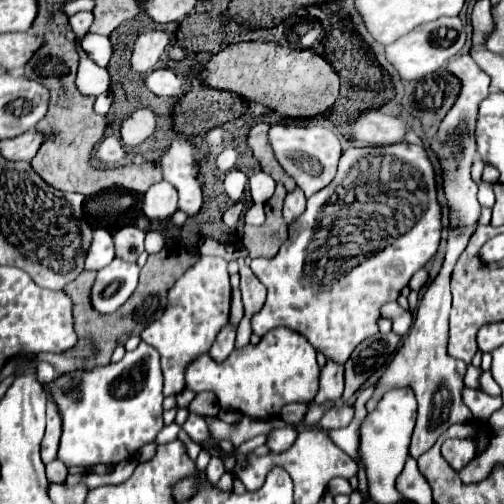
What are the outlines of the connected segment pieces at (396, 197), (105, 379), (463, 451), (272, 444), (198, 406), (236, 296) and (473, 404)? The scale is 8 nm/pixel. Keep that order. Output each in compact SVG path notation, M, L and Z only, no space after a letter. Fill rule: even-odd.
M404 142L381 148L348 148L339 160L334 182L332 182L330 186L326 186L324 190L320 190L320 194L314 194L312 198L308 198L306 212L300 216L300 222L296 222L296 226L290 226L290 238L288 238L286 244L280 248L280 252L276 254L276 258L272 258L272 260L268 260L268 258L256 258L251 261L251 270L258 276L258 280L264 282L264 286L268 288L268 300L266 300L264 308L262 308L260 312L256 312L254 318L252 318L252 330L254 330L254 334L256 334L258 338L262 338L266 332L270 332L270 330L274 330L274 328L278 328L278 326L286 326L286 328L298 332L300 336L304 336L304 338L316 348L316 352L322 352L328 360L332 360L332 362L336 362L336 364L344 364L344 362L350 358L352 350L354 350L364 338L368 338L368 336L372 336L372 334L378 332L380 306L382 306L384 302L396 300L398 294L400 294L400 290L402 290L404 286L408 286L408 282L410 282L410 278L414 276L414 272L418 272L420 268L424 268L426 262L436 254L436 250L438 250L438 246L440 246L442 228L444 228L444 226L442 226L442 206L440 206L440 202L438 202L438 188L436 188L434 166L432 166L432 162L430 162L430 158L428 158L428 154L426 154L424 148ZM396 172L400 174L400 178L394 178ZM402 176L406 176L406 180L408 180L408 176L412 176L412 180L410 180L408 184L402 184ZM344 178L348 180L348 184L356 184L358 188L356 188L356 190L350 190L350 188L348 188L346 192L342 190L342 192L336 194L336 190L340 190L340 186L344 186ZM402 208L404 208L404 216L406 216L406 218L412 218L412 214L420 214L420 218L416 218L416 222L412 222L412 226L408 226L408 230L404 230L404 222L398 220L400 214L402 214Z
M140 342L136 350L126 352L118 364L66 374L44 390L54 398L64 422L58 460L68 468L92 464L114 466L136 456L136 452L144 444L154 442L164 428L160 354L146 342Z
M472 438L466 440L446 440L442 444L442 456L452 464L455 470L462 470L474 458L476 442Z
M291 427L273 430L268 435L266 446L274 453L288 450L294 443L298 433Z
M200 392L194 402L190 404L190 410L200 414L200 412L216 412L218 416L218 400L216 400L216 394L214 392Z
M236 288L231 295L231 308L229 321L237 327L244 316L244 307L241 299L241 292Z
M464 388L464 404L470 408L470 412L476 420L488 420L492 416L492 412L496 412L502 406L502 398L490 396L480 390Z

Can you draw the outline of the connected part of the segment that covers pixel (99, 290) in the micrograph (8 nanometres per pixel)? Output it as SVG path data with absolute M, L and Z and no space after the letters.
M114 258L112 264L102 268L92 288L92 304L98 312L108 314L118 310L136 290L140 266Z

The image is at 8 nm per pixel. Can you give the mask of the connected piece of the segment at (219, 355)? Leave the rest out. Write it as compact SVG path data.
M230 324L218 334L212 350L210 350L210 358L214 358L214 362L224 362L230 352L234 350L234 338L236 338L236 328L232 328Z

